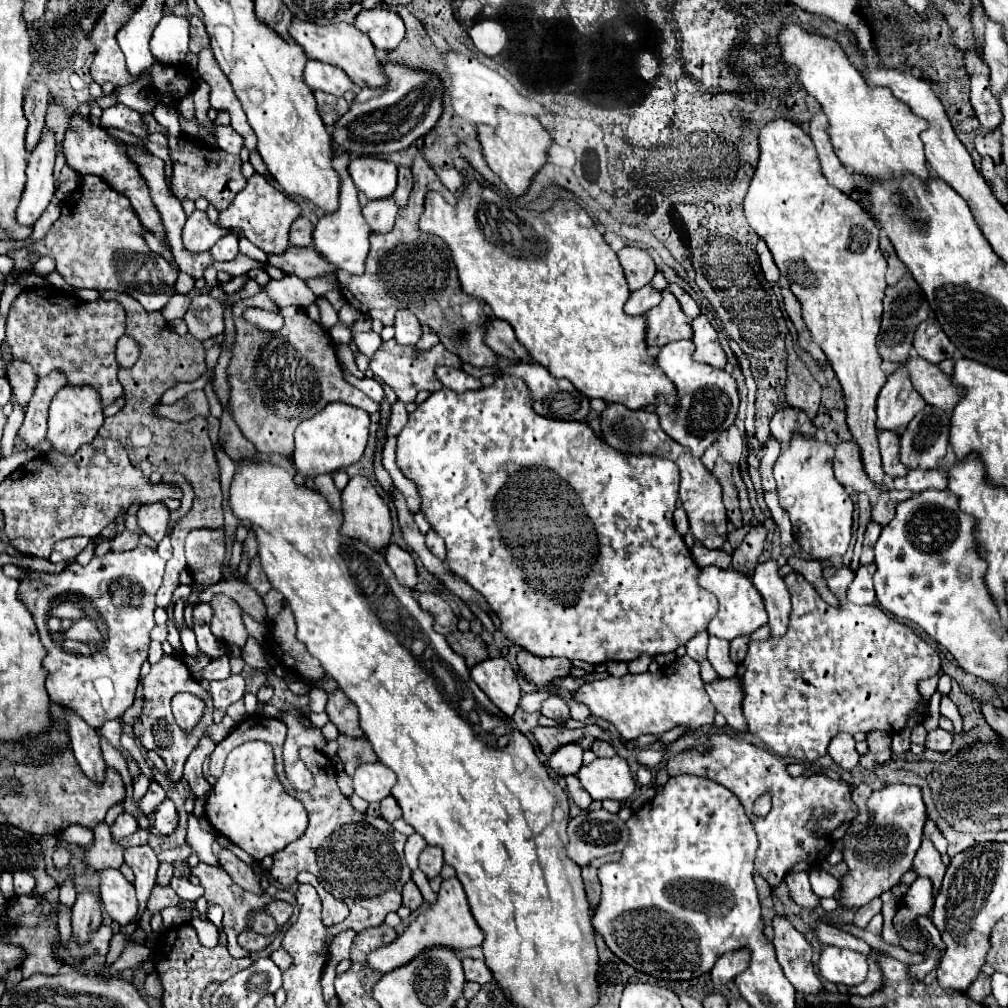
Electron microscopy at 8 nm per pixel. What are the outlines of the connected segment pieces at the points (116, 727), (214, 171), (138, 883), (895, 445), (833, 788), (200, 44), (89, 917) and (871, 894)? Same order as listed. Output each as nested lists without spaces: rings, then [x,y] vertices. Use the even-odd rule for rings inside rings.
[[[108,721],[108,723],[104,723],[102,729],[100,729],[100,735],[106,737],[122,755],[130,757],[130,753],[120,745],[120,735],[122,735],[122,723],[120,721]]]
[[[146,113],[144,117],[144,125],[148,127],[148,131],[160,131],[162,135],[166,135],[168,139],[168,147],[170,147],[170,159],[172,159],[172,177],[170,177],[170,187],[172,187],[172,193],[184,201],[184,199],[192,199],[196,201],[198,197],[204,197],[208,199],[210,205],[214,205],[218,211],[224,211],[230,207],[236,191],[240,187],[244,187],[246,179],[240,171],[242,167],[242,159],[240,155],[230,155],[230,153],[224,153],[222,149],[210,149],[208,145],[204,145],[202,141],[198,139],[192,139],[192,137],[186,137],[186,135],[170,135],[156,119],[152,113]]]
[[[138,845],[138,847],[124,849],[124,861],[130,865],[130,869],[136,875],[134,887],[136,887],[136,897],[140,903],[140,911],[138,911],[138,917],[140,917],[146,909],[146,901],[150,897],[150,891],[156,885],[158,857],[150,845]]]
[[[878,431],[882,469],[890,477],[902,477],[908,473],[908,467],[900,461],[900,437],[892,431]]]
[[[724,733],[712,735],[710,743],[712,749],[708,749],[706,753],[698,753],[694,749],[676,753],[666,763],[666,769],[672,777],[680,773],[708,777],[730,789],[740,799],[760,843],[756,851],[754,873],[764,877],[770,887],[780,885],[792,865],[800,861],[814,863],[820,855],[822,859],[826,857],[826,853],[830,855],[834,849],[832,831],[858,815],[858,807],[850,797],[852,791],[846,781],[834,781],[826,775],[790,777],[786,771],[786,761],[782,757],[772,755],[770,751],[760,749],[752,743],[736,741]],[[764,793],[772,795],[772,809],[766,817],[756,817],[752,813],[752,803]]]
[[[184,15],[190,23],[190,51],[200,53],[202,49],[210,47],[210,39],[206,33],[206,27],[198,15]]]
[[[92,891],[78,893],[76,903],[72,905],[72,931],[80,937],[80,943],[84,943],[90,931],[102,923],[100,905],[100,899]]]
[[[886,785],[870,795],[866,807],[872,813],[870,821],[850,825],[840,839],[844,863],[848,865],[838,891],[842,909],[858,909],[900,883],[902,875],[912,867],[926,823],[926,807],[916,785]]]

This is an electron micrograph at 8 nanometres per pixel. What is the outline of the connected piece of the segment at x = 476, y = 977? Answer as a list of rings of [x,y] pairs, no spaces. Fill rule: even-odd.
[[[462,959],[462,963],[464,963],[464,975],[466,975],[468,981],[480,983],[480,985],[492,981],[492,973],[490,973],[490,969],[486,967],[484,961],[480,961],[480,959]]]

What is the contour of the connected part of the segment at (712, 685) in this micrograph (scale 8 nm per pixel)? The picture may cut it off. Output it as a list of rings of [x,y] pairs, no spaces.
[[[730,677],[730,679],[714,679],[706,683],[706,693],[710,695],[712,703],[716,705],[716,711],[722,713],[728,721],[730,727],[738,731],[746,731],[746,719],[742,715],[742,699],[744,699],[744,689],[742,689],[742,679]]]

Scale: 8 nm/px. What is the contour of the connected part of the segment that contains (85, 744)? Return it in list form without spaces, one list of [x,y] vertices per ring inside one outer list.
[[[64,709],[66,719],[68,719],[68,735],[70,735],[70,745],[74,751],[74,757],[84,771],[88,779],[94,783],[104,783],[106,779],[106,763],[100,751],[100,739],[96,729],[88,727],[84,719],[80,719],[74,711]]]

